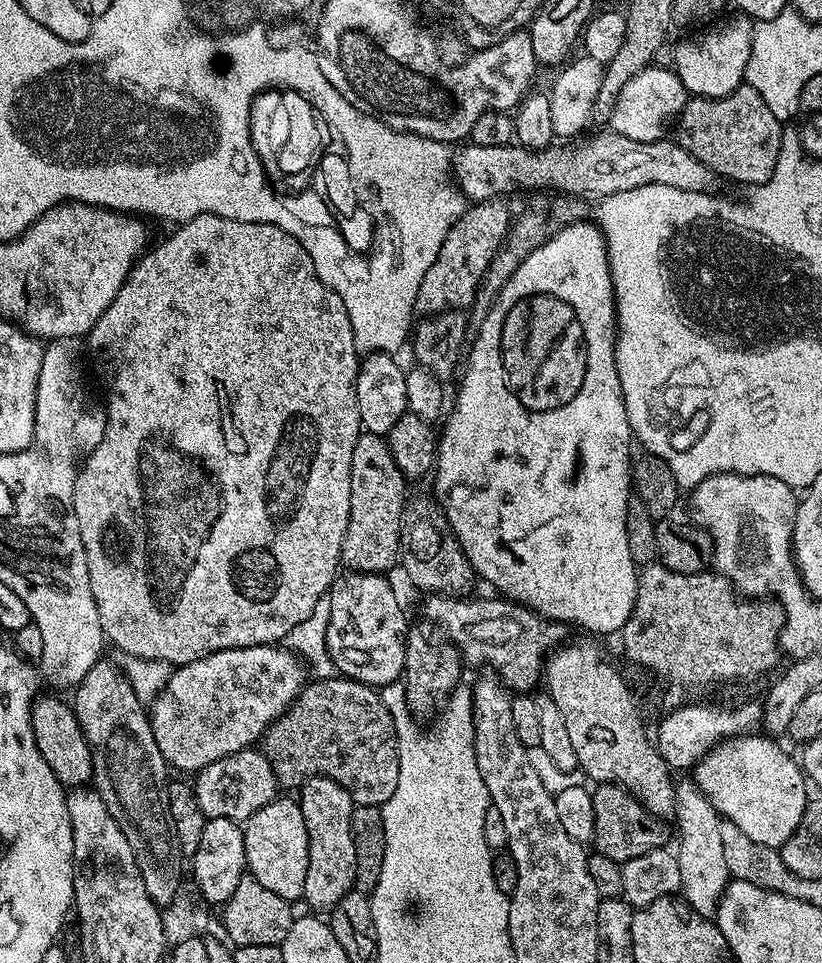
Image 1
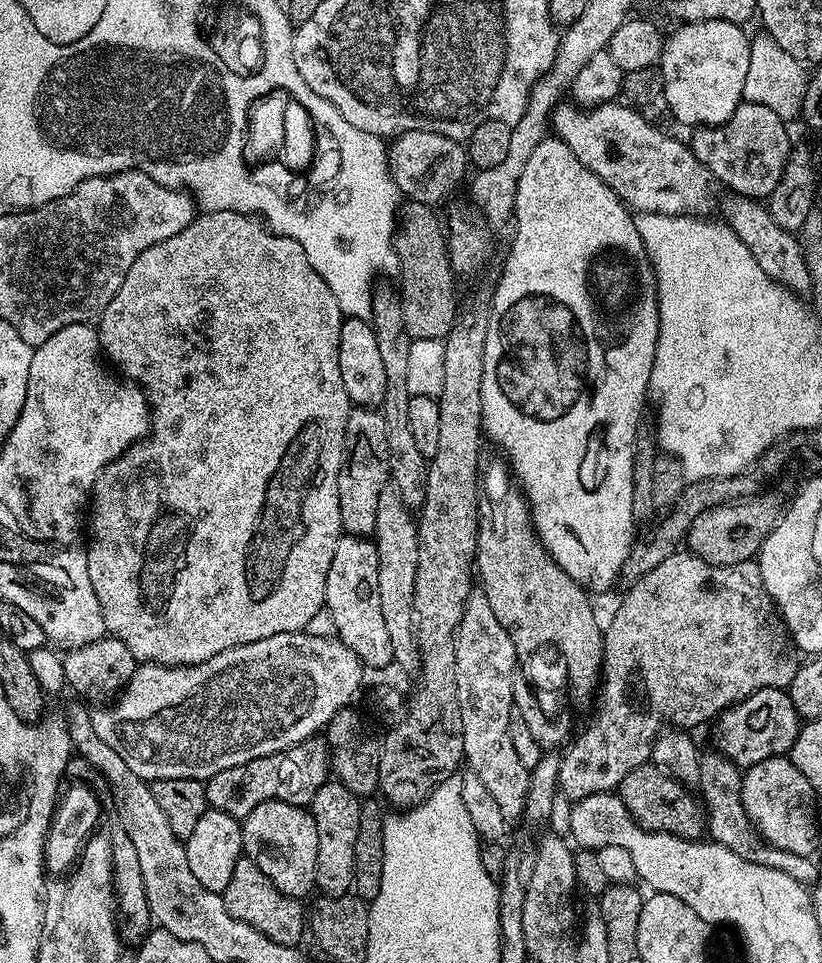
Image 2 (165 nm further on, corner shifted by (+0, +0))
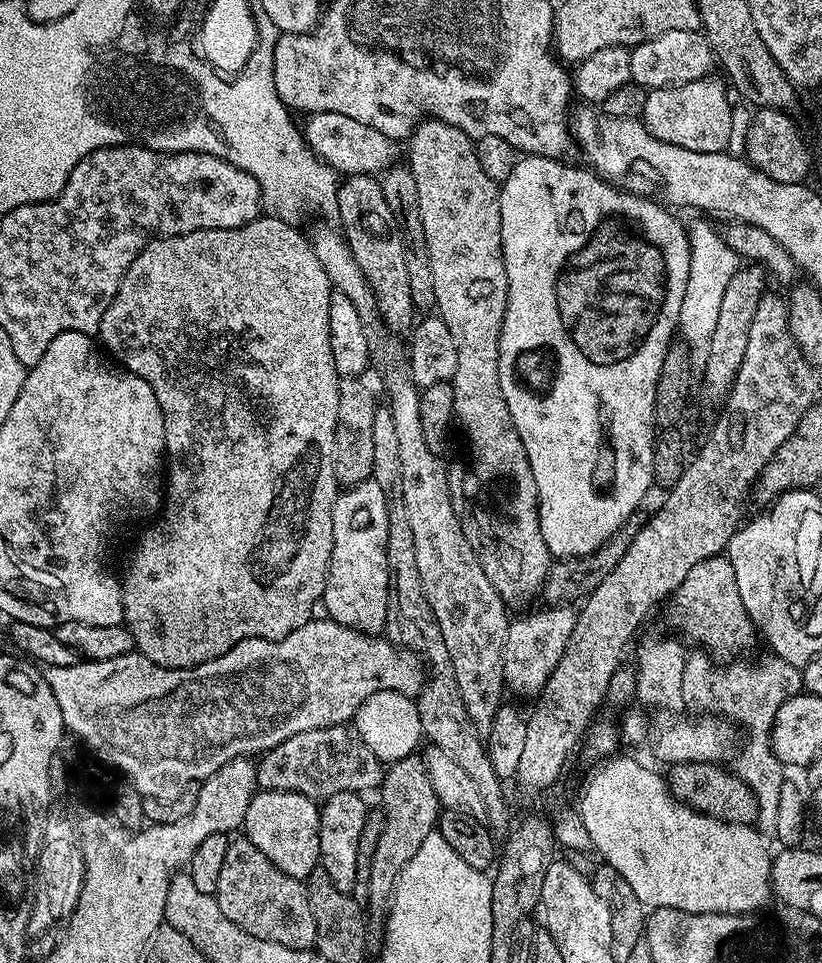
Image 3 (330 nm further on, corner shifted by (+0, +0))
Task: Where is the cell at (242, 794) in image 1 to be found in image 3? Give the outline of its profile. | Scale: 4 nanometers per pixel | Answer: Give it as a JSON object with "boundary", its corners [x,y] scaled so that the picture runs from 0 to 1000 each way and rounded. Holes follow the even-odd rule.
{"boundary":[[[412,752],[358,762],[358,766],[348,766],[348,771],[320,782],[311,793],[311,816],[324,822],[356,822],[393,833],[406,825],[461,819],[468,801],[455,779],[436,766],[432,755]]]}

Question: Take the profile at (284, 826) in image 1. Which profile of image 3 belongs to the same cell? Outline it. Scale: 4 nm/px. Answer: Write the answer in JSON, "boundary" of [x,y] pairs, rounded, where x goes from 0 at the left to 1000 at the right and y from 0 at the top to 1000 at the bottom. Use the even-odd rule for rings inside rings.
{"boundary":[[[313,821],[311,826],[307,828],[304,837],[299,837],[299,849],[294,857],[294,864],[304,874],[309,874],[309,879],[314,879],[314,883],[319,883],[319,887],[324,887],[324,891],[330,897],[338,899],[338,903],[343,903],[343,908],[353,908],[353,912],[371,915],[388,898],[389,839],[386,832],[372,829],[367,825]]]}

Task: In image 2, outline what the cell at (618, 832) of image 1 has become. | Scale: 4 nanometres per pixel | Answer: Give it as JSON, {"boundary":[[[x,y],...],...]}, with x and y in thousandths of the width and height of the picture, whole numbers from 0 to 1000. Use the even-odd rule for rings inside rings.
{"boundary":[[[792,791],[776,795],[776,800],[766,800],[766,804],[757,808],[752,826],[774,857],[787,864],[814,864],[831,872],[849,872],[858,867],[859,840],[848,823],[809,802],[802,802]]]}

